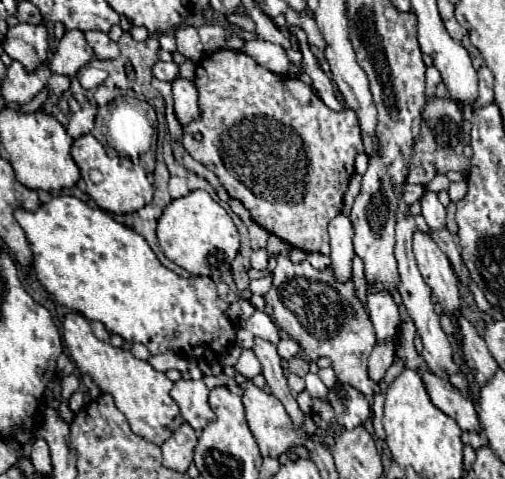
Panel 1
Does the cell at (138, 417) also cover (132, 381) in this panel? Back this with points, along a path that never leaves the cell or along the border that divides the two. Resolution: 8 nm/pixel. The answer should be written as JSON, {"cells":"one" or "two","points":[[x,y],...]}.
{"cells":"one","points":[[131,405]]}

